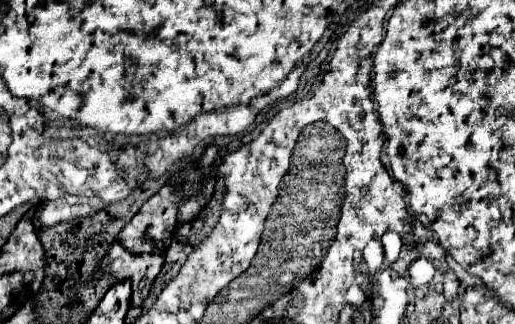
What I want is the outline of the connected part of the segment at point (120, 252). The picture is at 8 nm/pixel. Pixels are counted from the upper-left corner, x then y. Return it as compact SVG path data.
M116 241L108 255L104 257L102 271L114 273L118 281L132 279L132 287L138 287L144 281L144 277L148 277L146 285L150 285L160 273L162 263L164 263L162 255L134 255Z

